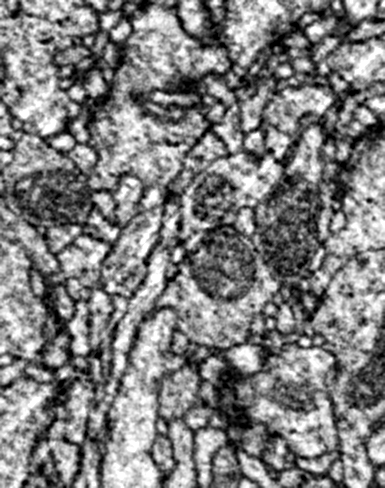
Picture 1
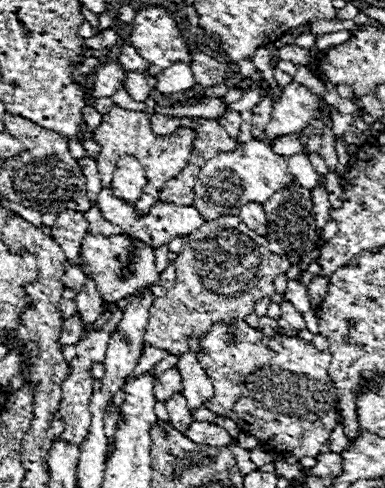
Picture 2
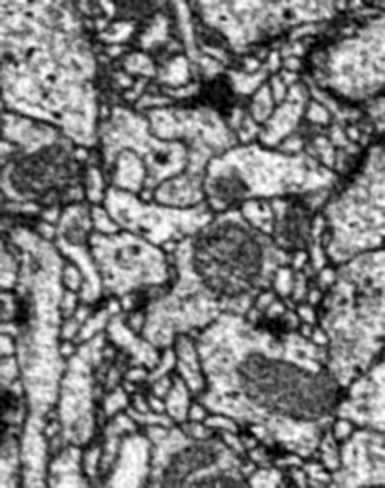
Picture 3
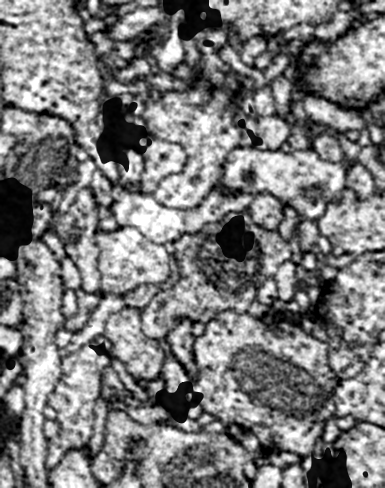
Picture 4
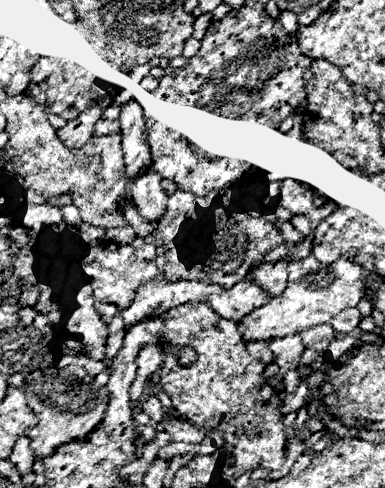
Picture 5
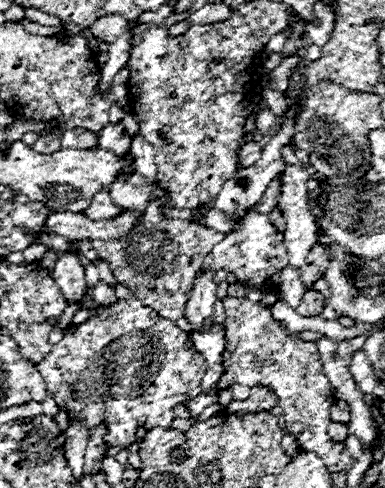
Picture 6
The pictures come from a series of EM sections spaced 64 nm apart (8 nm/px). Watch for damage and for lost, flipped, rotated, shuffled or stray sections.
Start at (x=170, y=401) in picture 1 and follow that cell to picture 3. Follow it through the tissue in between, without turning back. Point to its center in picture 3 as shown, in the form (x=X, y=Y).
(x=161, y=388)

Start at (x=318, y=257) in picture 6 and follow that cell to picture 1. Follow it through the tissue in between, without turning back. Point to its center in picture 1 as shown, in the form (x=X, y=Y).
(x=75, y=289)

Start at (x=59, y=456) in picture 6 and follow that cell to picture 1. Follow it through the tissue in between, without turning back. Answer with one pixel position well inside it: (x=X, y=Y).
(x=383, y=449)

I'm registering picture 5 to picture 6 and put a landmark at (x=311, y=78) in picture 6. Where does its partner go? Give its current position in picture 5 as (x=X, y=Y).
(x=114, y=448)

